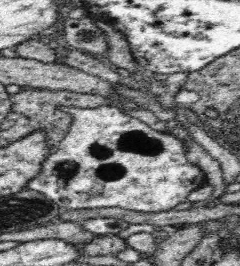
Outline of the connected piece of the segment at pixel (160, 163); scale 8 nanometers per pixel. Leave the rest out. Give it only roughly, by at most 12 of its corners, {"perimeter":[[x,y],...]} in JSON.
{"perimeter":[[118,106],[28,179],[61,210],[161,212],[207,186],[184,142]]}

